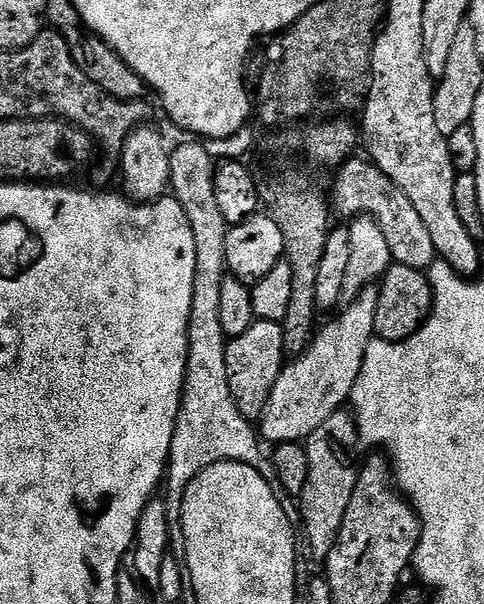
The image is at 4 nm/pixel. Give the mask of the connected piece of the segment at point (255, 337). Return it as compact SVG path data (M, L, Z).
M255 321L249 332L230 339L225 352L225 364L229 376L229 388L237 408L248 420L258 420L263 417L263 409L273 392L273 384L277 384L277 376L283 371L285 365L285 351L283 348L283 327L277 322Z

